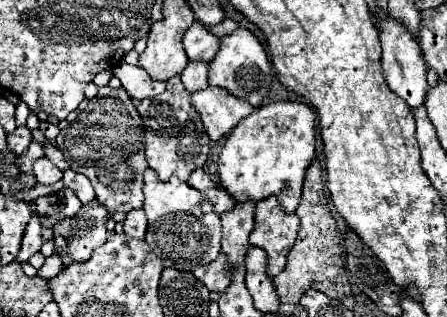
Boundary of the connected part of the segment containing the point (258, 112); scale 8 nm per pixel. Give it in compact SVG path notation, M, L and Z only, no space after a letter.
M276 101L264 107L256 107L252 115L242 119L228 135L220 157L218 175L220 185L234 197L234 201L262 201L276 197L284 211L294 213L300 195L302 181L308 165L314 159L316 147L316 113L304 103Z

